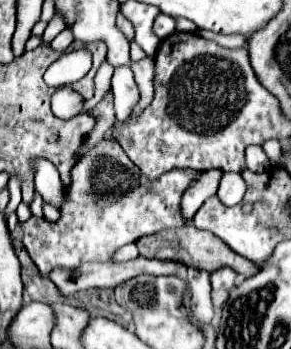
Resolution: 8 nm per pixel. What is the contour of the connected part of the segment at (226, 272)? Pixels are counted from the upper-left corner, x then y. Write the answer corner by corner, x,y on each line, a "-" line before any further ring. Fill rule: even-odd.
222,267
222,269
218,269
218,271
214,271
210,275
210,281
212,281
212,289
226,289
226,291
230,291
234,287
236,273
230,267

